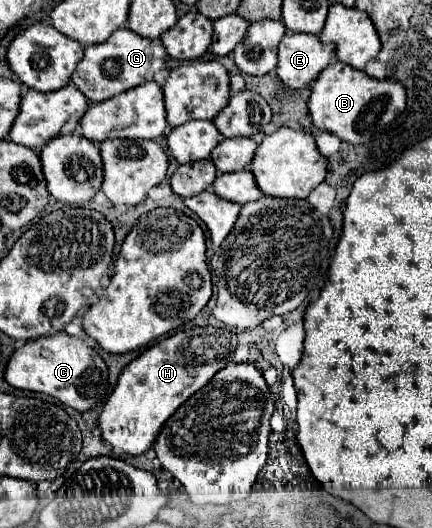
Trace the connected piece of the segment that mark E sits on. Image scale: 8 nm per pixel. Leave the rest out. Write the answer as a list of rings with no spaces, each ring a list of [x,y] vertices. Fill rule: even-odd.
[[[287,32],[279,44],[277,76],[289,88],[311,86],[335,56],[335,44],[323,44],[319,36]]]

